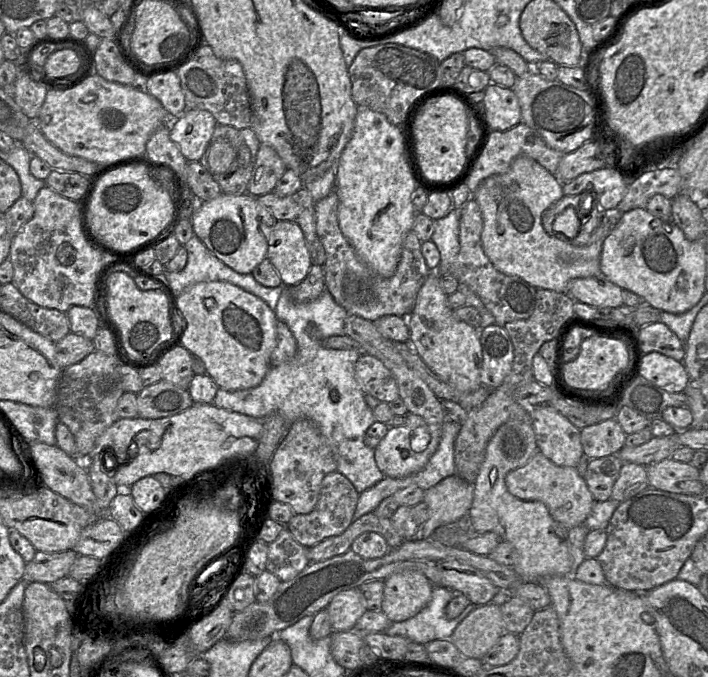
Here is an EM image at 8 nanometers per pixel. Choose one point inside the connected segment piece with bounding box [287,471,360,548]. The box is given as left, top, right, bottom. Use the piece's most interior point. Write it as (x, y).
(334, 512)

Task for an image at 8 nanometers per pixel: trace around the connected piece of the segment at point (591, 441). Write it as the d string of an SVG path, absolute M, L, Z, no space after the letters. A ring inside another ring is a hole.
M611 418L580 429L584 455L589 459L605 457L618 452L625 446L626 434Z

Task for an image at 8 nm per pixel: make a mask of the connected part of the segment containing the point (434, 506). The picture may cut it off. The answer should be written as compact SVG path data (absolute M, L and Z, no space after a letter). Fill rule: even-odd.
M458 474L448 476L424 490L423 501L429 507L429 518L420 527L418 538L427 539L440 526L467 515L473 501L473 484Z

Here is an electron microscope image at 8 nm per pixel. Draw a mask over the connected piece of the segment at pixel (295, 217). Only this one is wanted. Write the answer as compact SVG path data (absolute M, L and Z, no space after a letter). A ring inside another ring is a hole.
M304 187L286 197L270 192L256 198L276 221L286 220L298 224L303 232L312 265L325 264L326 252L316 232L315 202Z

